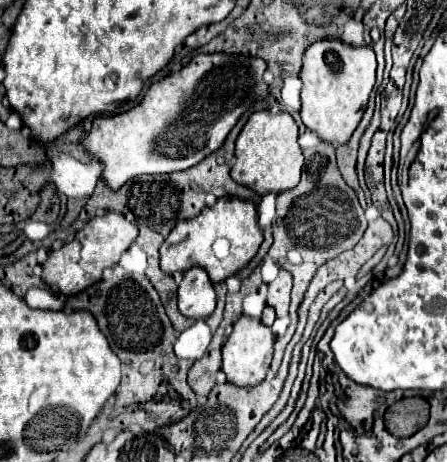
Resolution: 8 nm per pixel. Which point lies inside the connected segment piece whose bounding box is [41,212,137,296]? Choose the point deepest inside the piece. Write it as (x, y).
(99, 245)

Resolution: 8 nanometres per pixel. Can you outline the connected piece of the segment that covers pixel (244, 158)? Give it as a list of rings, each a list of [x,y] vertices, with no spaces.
[[[257,110],[251,114],[235,142],[235,166],[231,168],[231,178],[257,194],[285,192],[299,184],[303,168],[303,152],[297,142],[299,128],[291,114]]]

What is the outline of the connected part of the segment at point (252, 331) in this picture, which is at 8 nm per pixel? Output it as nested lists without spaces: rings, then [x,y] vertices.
[[[241,316],[223,346],[223,372],[227,374],[227,380],[235,386],[255,386],[259,384],[271,364],[273,358],[273,332],[267,328],[259,318]]]

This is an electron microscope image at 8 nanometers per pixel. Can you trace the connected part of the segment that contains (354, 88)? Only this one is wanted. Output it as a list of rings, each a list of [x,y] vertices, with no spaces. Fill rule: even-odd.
[[[341,40],[313,42],[303,54],[301,68],[301,120],[321,140],[343,144],[351,138],[367,108],[369,94],[375,86],[375,52],[371,46],[355,48]]]

